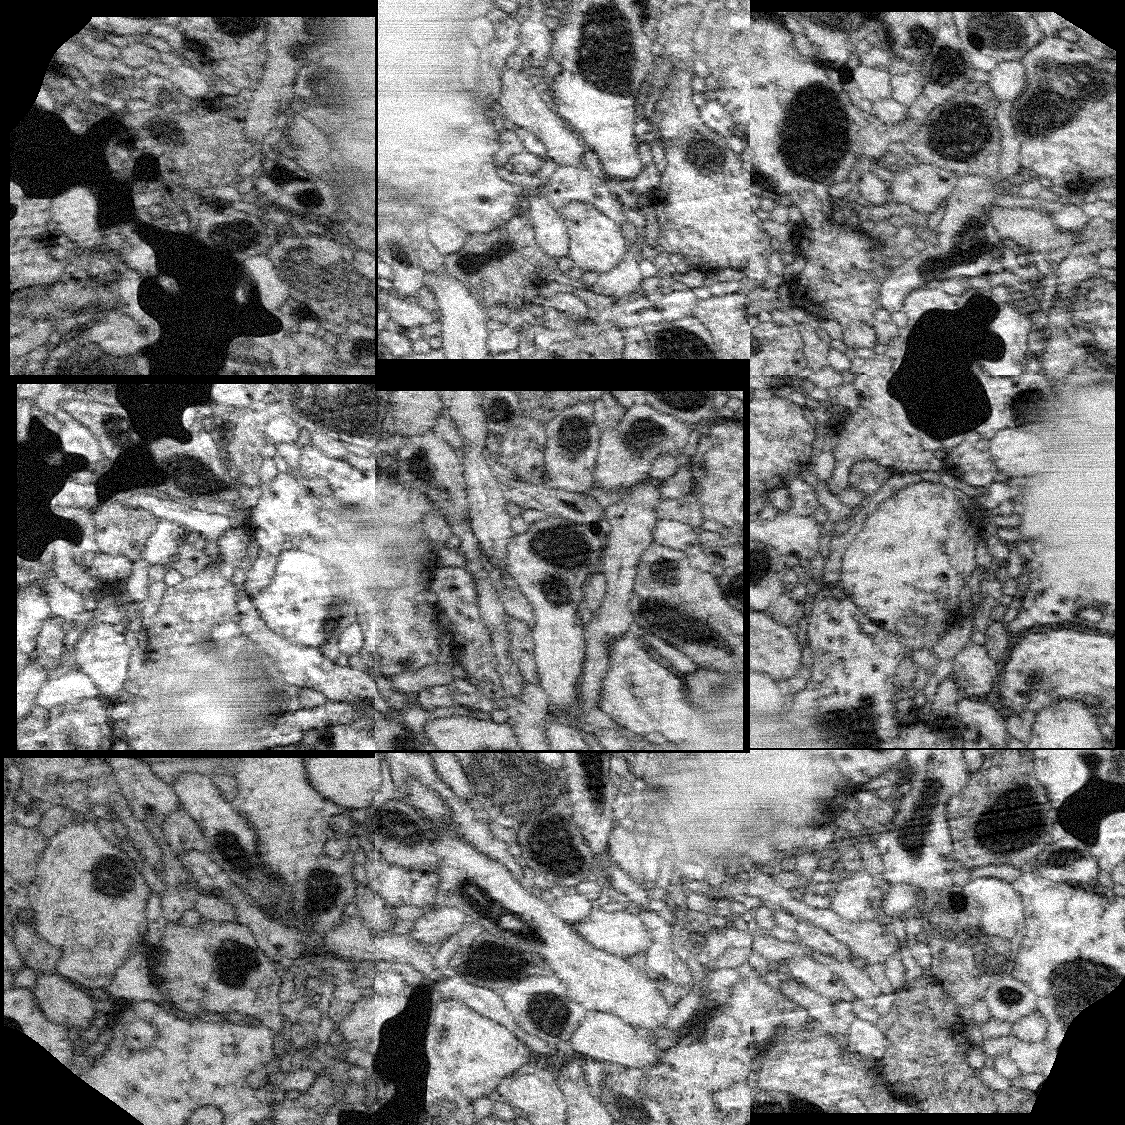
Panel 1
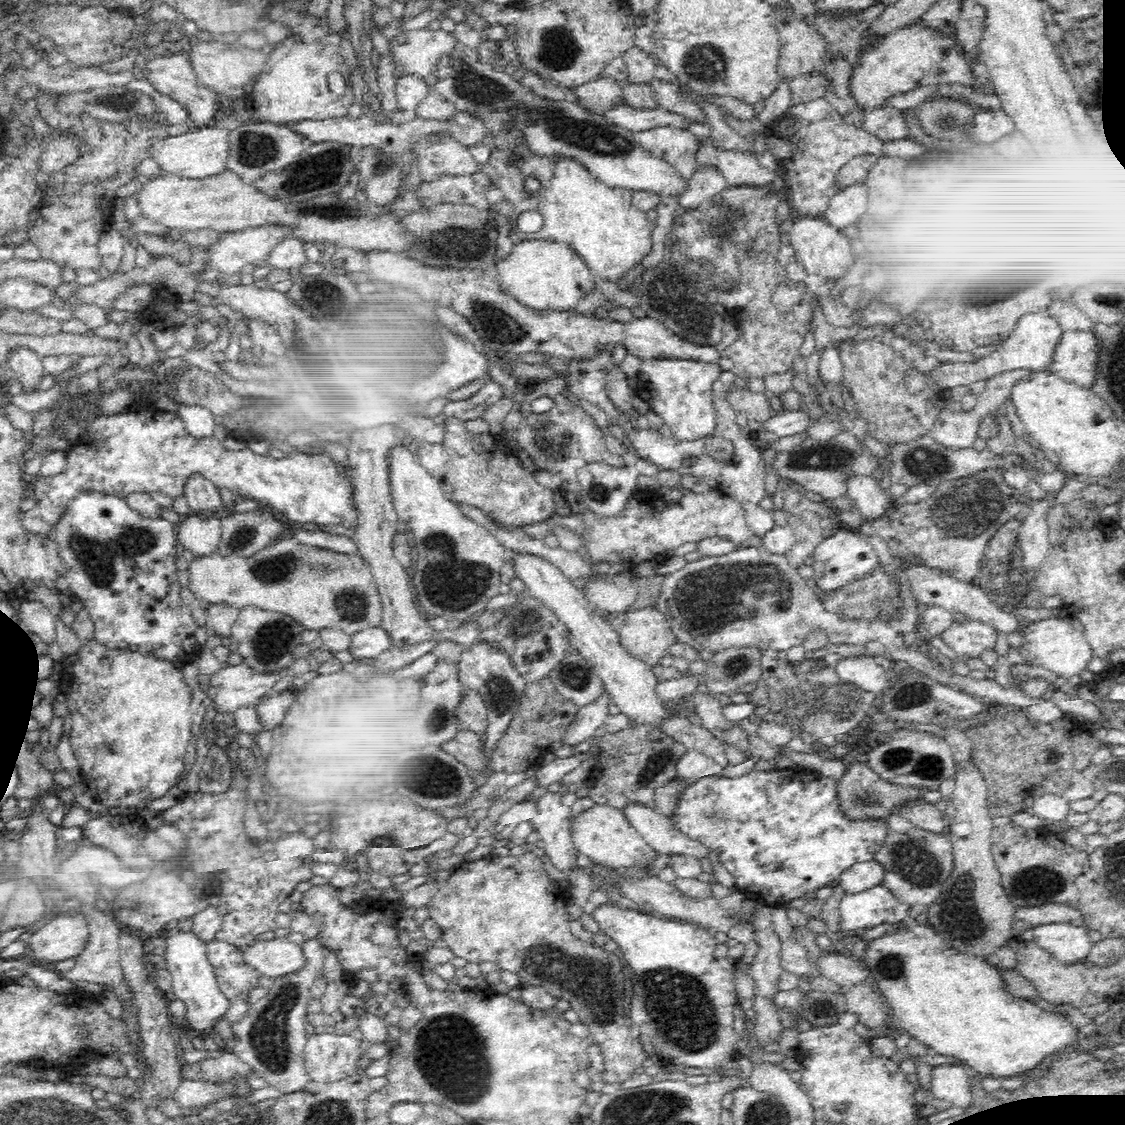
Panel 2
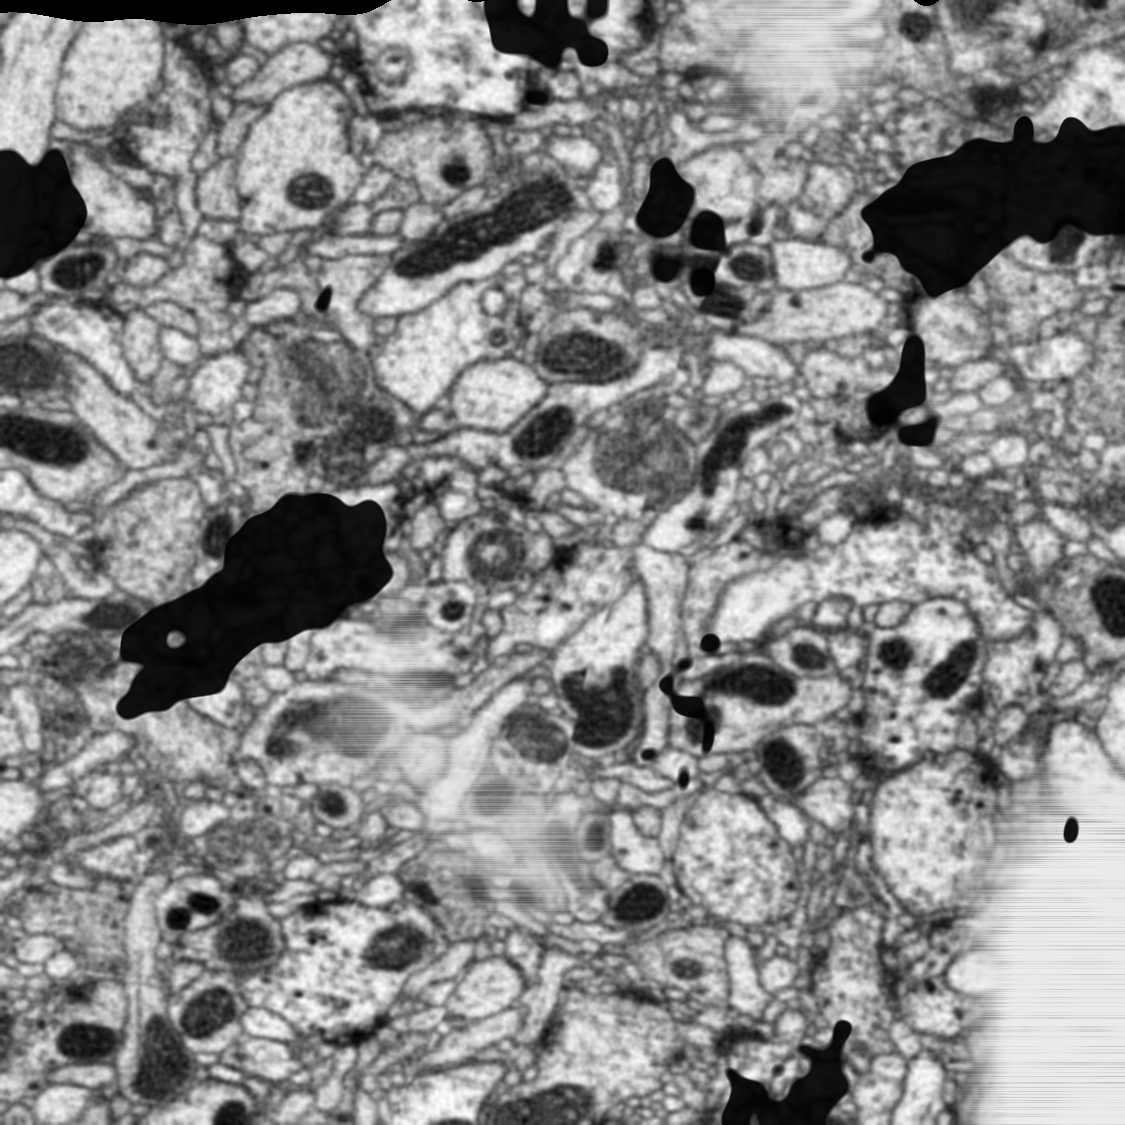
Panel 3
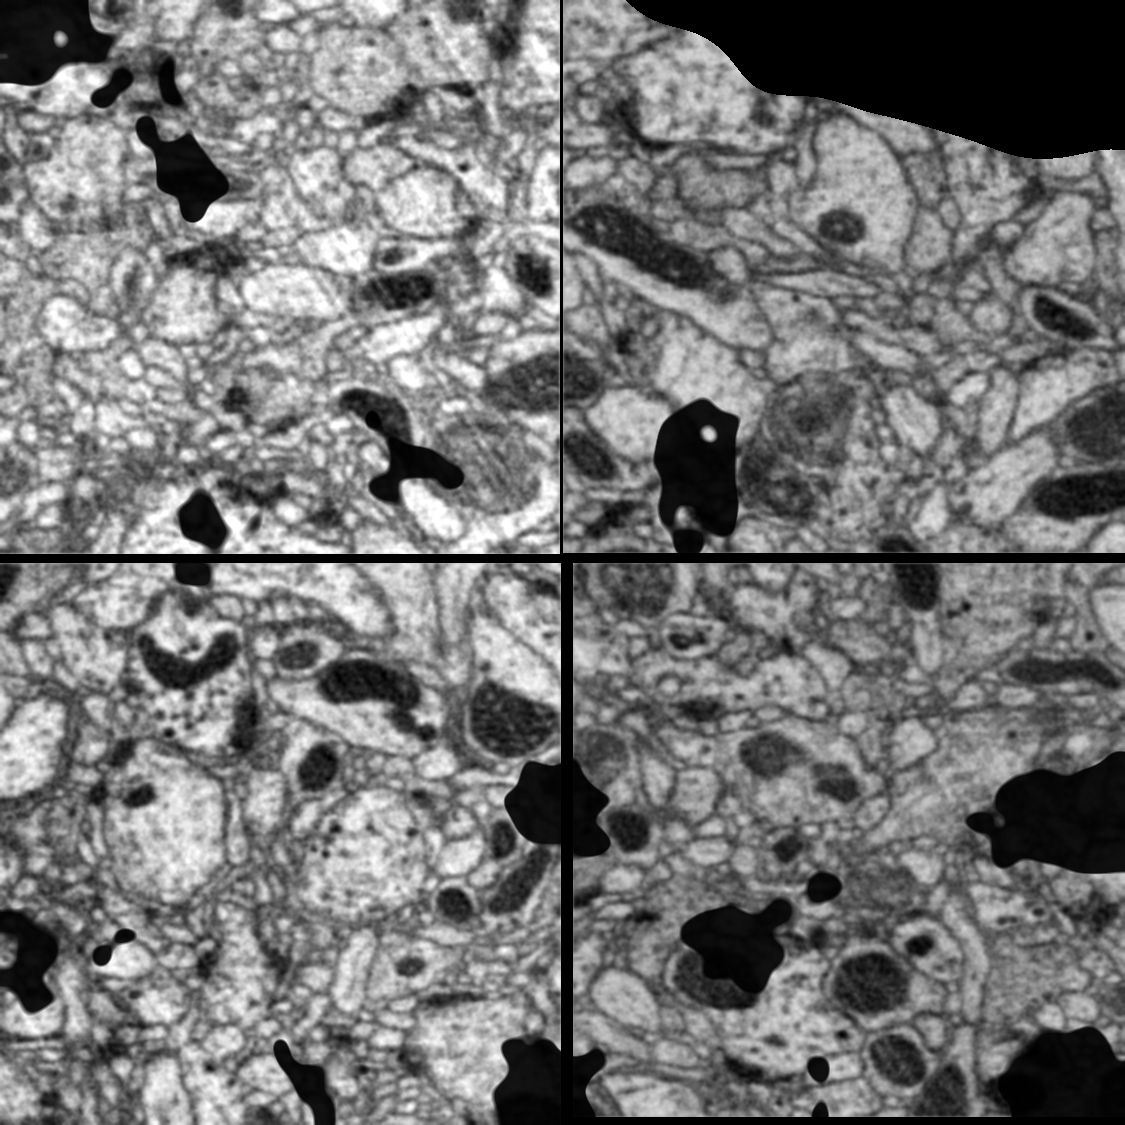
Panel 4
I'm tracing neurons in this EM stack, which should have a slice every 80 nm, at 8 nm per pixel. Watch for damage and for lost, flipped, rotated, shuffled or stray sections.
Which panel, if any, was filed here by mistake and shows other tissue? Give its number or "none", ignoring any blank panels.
none

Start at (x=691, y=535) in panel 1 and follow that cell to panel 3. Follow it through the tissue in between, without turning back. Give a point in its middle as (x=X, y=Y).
(x=675, y=766)

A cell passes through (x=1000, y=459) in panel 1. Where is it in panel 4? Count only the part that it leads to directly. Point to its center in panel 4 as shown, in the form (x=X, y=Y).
(x=124, y=959)

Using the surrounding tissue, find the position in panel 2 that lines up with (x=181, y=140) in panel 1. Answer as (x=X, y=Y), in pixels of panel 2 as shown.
(x=1030, y=750)

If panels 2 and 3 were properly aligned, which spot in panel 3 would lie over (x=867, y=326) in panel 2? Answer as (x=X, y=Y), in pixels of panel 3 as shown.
(x=172, y=469)

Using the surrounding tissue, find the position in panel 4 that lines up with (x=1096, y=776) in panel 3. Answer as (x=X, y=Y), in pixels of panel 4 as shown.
(x=8, y=751)

